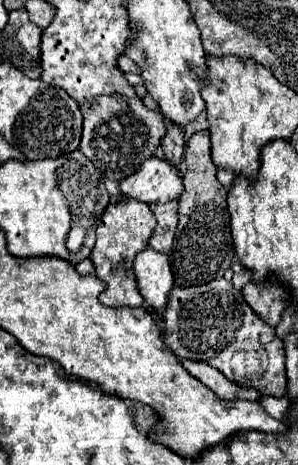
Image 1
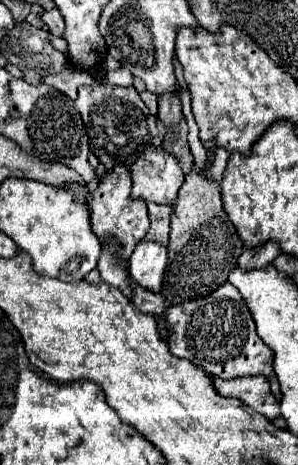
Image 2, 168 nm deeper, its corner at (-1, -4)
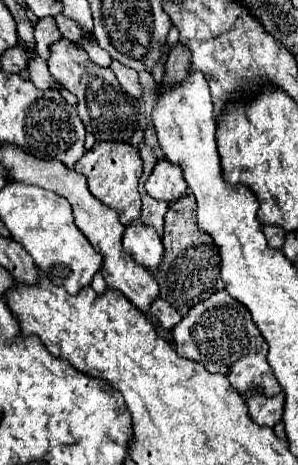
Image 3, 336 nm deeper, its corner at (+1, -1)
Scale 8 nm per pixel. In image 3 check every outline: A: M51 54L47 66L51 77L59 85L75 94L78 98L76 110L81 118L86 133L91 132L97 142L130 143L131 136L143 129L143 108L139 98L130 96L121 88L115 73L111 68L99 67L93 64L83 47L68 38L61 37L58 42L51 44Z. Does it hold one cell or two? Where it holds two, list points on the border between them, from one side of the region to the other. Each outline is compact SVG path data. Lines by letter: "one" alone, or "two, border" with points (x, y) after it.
A: one

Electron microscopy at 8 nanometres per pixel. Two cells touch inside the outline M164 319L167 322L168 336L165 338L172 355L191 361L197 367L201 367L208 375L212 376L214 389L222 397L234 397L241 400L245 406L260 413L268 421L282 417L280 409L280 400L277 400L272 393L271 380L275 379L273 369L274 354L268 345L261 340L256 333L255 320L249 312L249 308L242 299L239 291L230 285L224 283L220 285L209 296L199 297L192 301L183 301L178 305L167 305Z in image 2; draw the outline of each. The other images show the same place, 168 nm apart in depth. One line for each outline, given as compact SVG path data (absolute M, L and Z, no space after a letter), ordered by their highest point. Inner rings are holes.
M224 283L209 296L199 297L192 301L183 301L178 305L167 305L164 319L167 322L168 336L165 338L172 355L191 361L197 367L201 367L210 376L220 379L236 379L244 376L266 375L268 379L275 379L273 369L274 354L268 345L261 340L256 333L255 320L249 312L249 308L242 299L239 291Z
M266 375L244 376L236 379L220 379L212 376L214 389L222 397L234 397L241 400L245 406L260 413L268 421L282 417L280 400L277 400L272 393L271 379Z

